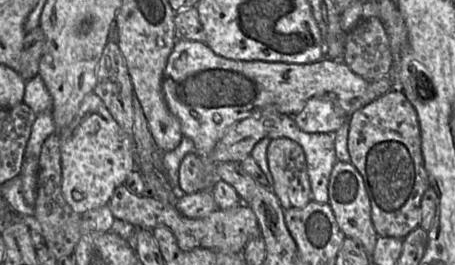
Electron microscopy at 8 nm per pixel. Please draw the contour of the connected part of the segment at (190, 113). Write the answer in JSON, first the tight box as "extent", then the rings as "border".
{"extent":[162,40,392,185],"border":[[[177,40],[164,70],[162,90],[171,113],[178,118],[184,137],[194,142],[195,153],[205,163],[208,170],[214,170],[214,185],[217,181],[215,163],[211,154],[226,131],[238,121],[259,116],[265,107],[295,116],[311,98],[327,98],[335,101],[349,116],[365,105],[386,94],[392,88],[392,79],[365,80],[356,75],[345,62],[323,58],[307,64],[282,62],[240,61],[217,55],[205,43],[199,41]]]}

